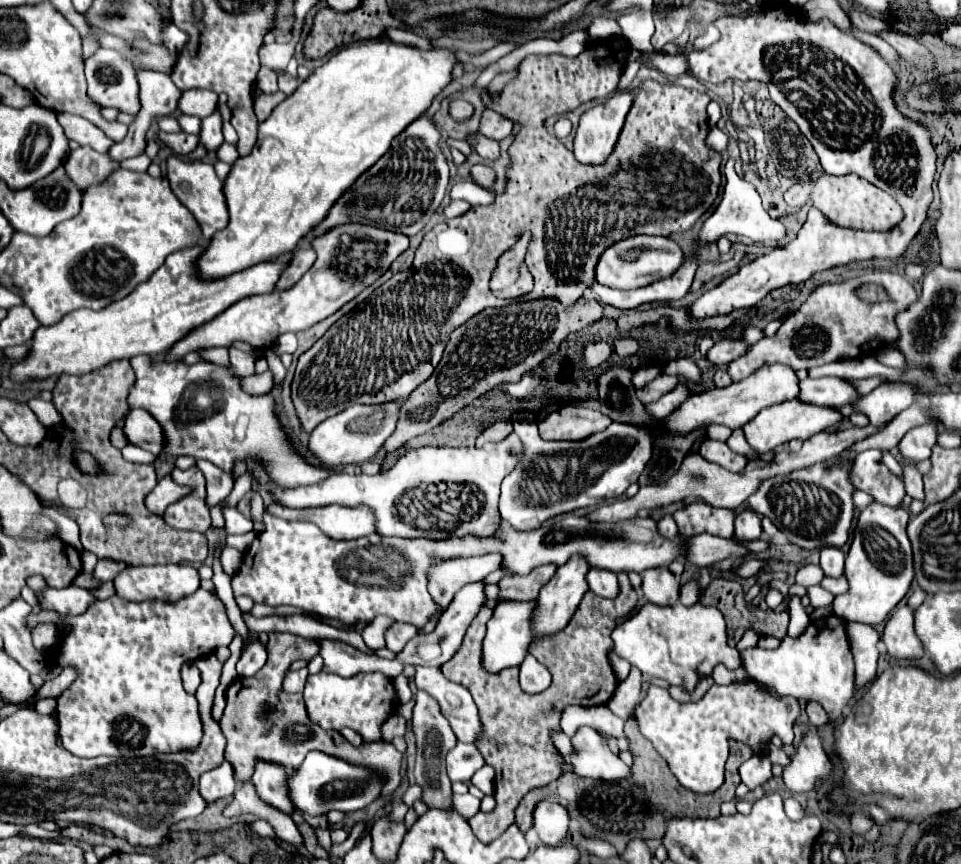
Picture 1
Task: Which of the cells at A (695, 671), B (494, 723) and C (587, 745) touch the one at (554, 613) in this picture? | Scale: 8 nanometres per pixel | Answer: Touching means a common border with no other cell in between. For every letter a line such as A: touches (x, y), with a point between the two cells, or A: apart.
A: apart
B: touches (568, 620)
C: apart

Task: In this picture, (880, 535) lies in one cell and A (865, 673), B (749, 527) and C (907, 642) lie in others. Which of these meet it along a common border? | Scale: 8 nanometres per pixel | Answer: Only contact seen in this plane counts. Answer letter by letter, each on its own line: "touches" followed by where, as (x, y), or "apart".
A: touches (861, 622)
B: apart
C: touches (891, 611)

